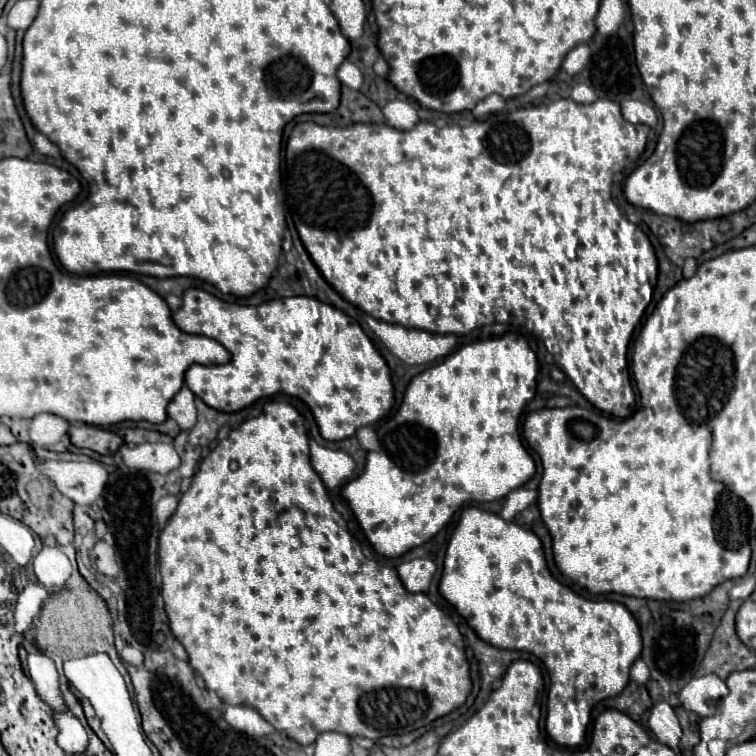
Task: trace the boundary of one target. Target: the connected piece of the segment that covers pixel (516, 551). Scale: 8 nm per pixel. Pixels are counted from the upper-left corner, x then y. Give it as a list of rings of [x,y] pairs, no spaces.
[[[467,507],[449,541],[439,593],[467,619],[475,633],[501,649],[519,649],[537,655],[550,677],[547,733],[557,745],[583,745],[591,723],[593,702],[617,697],[629,683],[629,671],[641,653],[639,625],[631,611],[615,601],[589,601],[563,587],[547,569],[543,545],[533,531],[503,521],[493,512]]]

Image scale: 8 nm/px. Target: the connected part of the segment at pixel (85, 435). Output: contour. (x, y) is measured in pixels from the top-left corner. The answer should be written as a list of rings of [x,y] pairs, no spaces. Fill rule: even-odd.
[[[73,423],[69,429],[69,435],[71,435],[73,445],[87,447],[87,449],[97,451],[101,455],[117,453],[119,447],[123,445],[123,439],[117,433],[87,425],[87,423]]]

